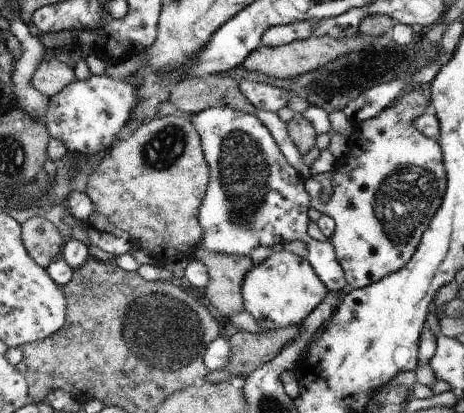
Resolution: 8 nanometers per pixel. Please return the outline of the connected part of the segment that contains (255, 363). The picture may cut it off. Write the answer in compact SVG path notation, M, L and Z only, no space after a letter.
M298 327L261 331L259 334L235 332L228 340L232 352L226 370L249 376L265 362L271 361L285 342L298 338Z

